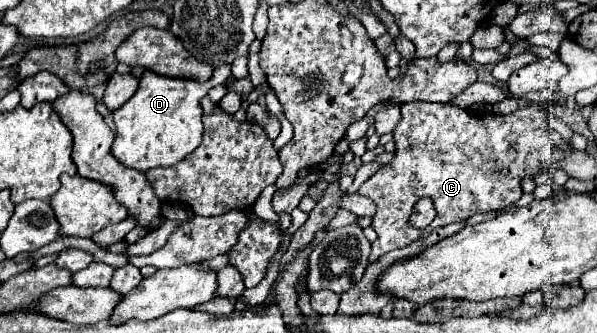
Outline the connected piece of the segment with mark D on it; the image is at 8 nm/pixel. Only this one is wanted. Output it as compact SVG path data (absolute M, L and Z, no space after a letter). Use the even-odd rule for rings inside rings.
M221 65L215 69L215 77L205 83L187 81L187 79L171 79L157 75L153 71L145 71L135 95L113 111L115 123L115 141L111 145L113 157L125 167L137 169L141 173L155 167L171 167L193 153L203 139L203 123L201 123L201 97L209 93L213 85L225 83L231 75L231 65Z

